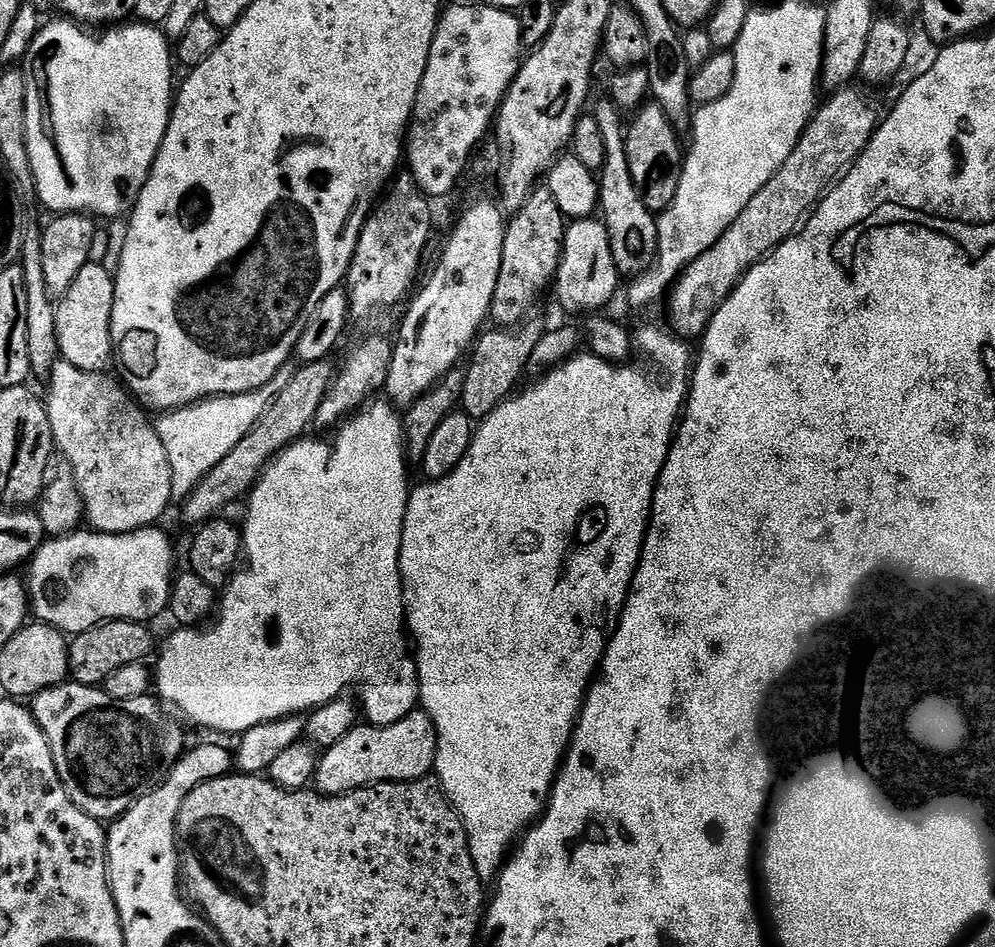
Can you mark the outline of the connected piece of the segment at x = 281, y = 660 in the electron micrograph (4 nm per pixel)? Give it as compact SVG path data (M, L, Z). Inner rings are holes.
M369 403L339 429L341 432L337 434L332 448L324 440L301 438L284 449L269 464L266 471L260 475L260 481L246 497L248 512L242 523L244 537L242 567L224 585L218 600L218 615L204 627L177 627L175 629L177 632L161 648L159 645L158 655L155 657L156 668L154 664L155 695L165 705L173 704L186 719L193 720L198 727L213 728L216 732L222 732L221 734L243 734L260 723L283 720L285 716L304 714L320 708L337 697L343 697L348 692L347 688L355 686L356 680L361 684L358 700L367 723L377 726L393 724L417 711L420 704L420 679L415 659L410 655L409 641L406 639L404 587L400 577L402 526L410 495L410 483L408 484L410 461L406 455L401 413L391 403L376 403Z

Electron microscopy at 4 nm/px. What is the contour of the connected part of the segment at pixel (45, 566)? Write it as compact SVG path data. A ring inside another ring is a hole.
M160 526L126 534L84 531L45 539L27 565L30 612L39 623L75 634L106 620L152 622L163 608L165 611L169 607L176 552Z

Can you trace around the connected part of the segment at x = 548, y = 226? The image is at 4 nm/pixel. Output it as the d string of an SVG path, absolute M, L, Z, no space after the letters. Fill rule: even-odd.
M537 186L526 198L522 210L507 221L502 246L502 266L494 286L491 319L500 326L515 326L529 315L536 299L553 287L564 249L566 218L546 186Z

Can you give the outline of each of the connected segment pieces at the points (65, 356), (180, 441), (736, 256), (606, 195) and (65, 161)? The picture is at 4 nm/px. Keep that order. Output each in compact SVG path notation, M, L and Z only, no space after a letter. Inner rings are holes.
M97 262L82 266L74 286L66 298L56 304L56 346L63 363L78 366L78 370L104 372L108 359L113 359L112 315L114 314L114 290L116 277L113 269L103 268Z
M285 366L266 386L246 394L233 396L210 396L207 400L198 400L184 408L173 408L171 412L163 413L155 421L158 438L162 438L162 446L166 446L166 458L170 458L170 478L172 479L173 497L188 496L250 434L250 430L260 421L262 414L282 394L286 382L290 382L293 369Z
M845 86L829 96L832 97L813 112L790 158L782 162L774 178L750 198L746 210L734 218L726 234L722 234L706 254L690 261L672 285L667 297L668 316L672 319L671 331L677 336L689 342L695 341L695 336L696 339L703 337L712 316L735 290L736 283L782 241L800 231L825 193L852 169L856 159L866 150L878 127L878 115L871 98L859 92L856 86Z
M604 98L596 104L594 115L598 122L598 130L602 130L602 138L606 145L606 162L600 167L598 183L600 186L599 215L604 221L610 238L610 254L614 256L616 269L628 278L635 278L645 272L656 259L658 248L657 217L642 202L638 190L634 186L634 178L630 178L630 162L626 158L626 120L623 120L621 109Z
M59 18L53 24L45 23L34 42L28 48L26 57L26 146L30 154L32 176L36 179L35 199L41 200L52 214L87 214L93 218L100 216L127 217L136 207L136 199L148 181L150 170L156 161L158 150L166 138L168 123L172 117L174 103L174 84L172 88L172 64L174 65L174 48L159 27L143 22L124 22L119 26L109 27L101 36L91 36L87 27L68 18Z

